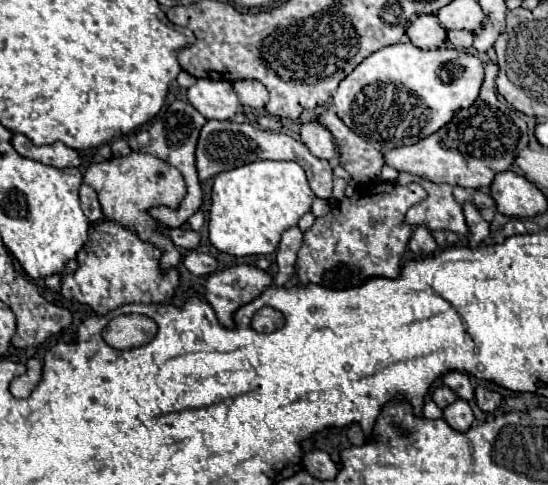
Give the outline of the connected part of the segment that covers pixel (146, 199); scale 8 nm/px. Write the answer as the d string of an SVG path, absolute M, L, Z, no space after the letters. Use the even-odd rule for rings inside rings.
M129 153L125 157L109 159L109 161L103 161L103 163L91 163L83 181L97 191L105 219L119 223L125 229L131 229L143 241L161 249L159 267L161 267L163 273L167 273L169 269L173 269L179 263L181 253L175 249L173 241L167 237L167 231L157 233L155 231L157 221L151 219L149 213L147 213L147 209L153 207L153 205L177 207L179 201L183 199L185 183L183 183L181 173L175 167L171 167L165 161L161 161L153 155L147 155L147 153Z

